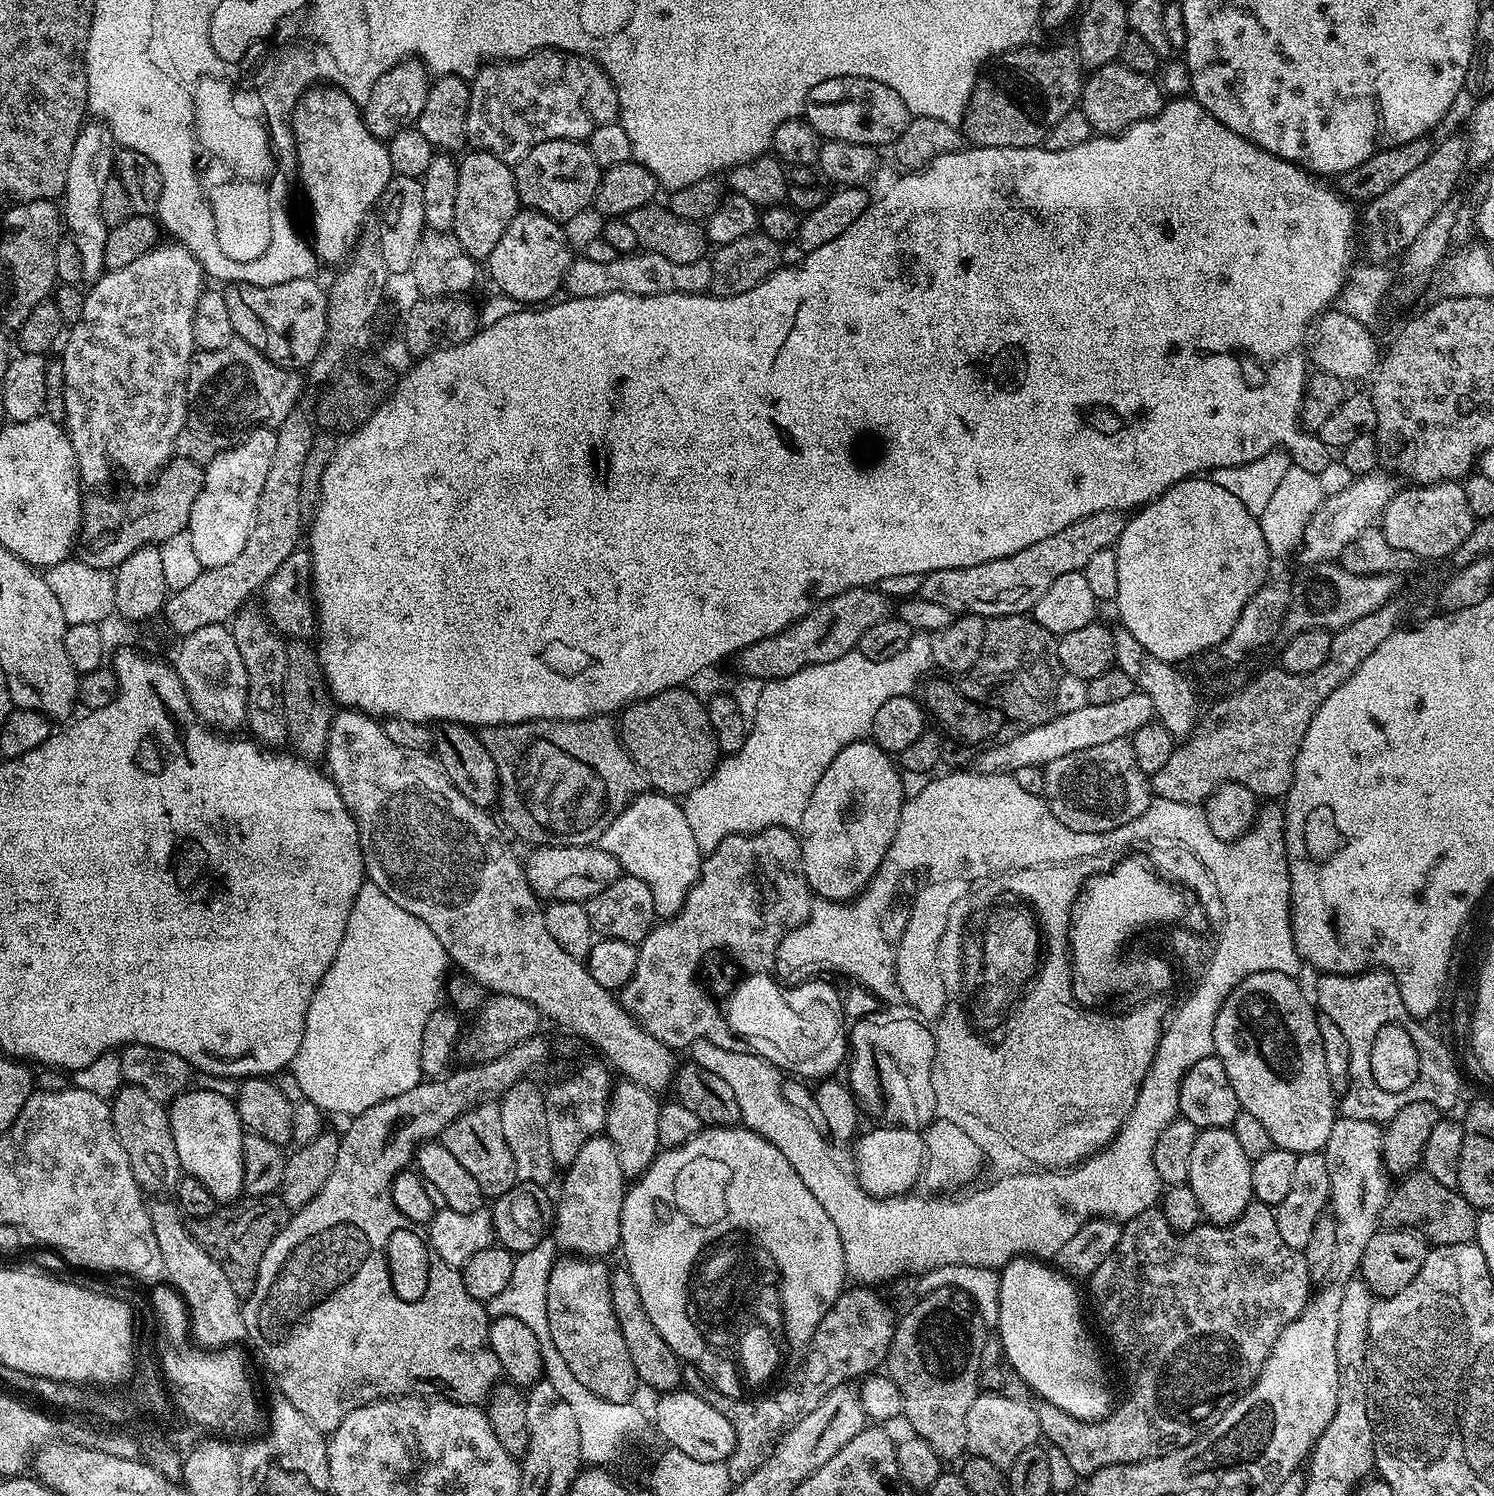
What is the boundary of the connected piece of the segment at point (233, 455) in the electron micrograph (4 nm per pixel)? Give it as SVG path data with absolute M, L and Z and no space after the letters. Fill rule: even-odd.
M261 426L251 429L241 440L244 440L241 444L236 444L225 452L224 449L217 451L214 459L204 468L204 485L194 502L194 510L190 510L190 522L186 531L202 568L226 566L226 562L238 558L246 546L246 538L250 538L250 526L254 526L258 498L262 494L262 485L266 483L266 473L270 470L270 458L274 458L276 433L271 427Z

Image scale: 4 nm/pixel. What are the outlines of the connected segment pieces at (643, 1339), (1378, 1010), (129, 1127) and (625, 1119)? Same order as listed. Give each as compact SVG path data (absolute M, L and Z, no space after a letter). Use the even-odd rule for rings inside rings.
M613 1267L610 1278L610 1302L614 1306L614 1318L618 1318L618 1326L622 1330L622 1338L626 1338L626 1350L630 1350L630 1362L634 1362L636 1379L648 1388L657 1388L657 1393L671 1392L680 1380L681 1361L666 1346L662 1334L654 1330L654 1322L646 1314L642 1306L642 1298L638 1298L638 1290L630 1278L627 1268Z
M1369 970L1355 972L1353 976L1342 974L1324 974L1319 977L1316 984L1316 996L1314 992L1314 1004L1323 1015L1330 1017L1338 1030L1346 1034L1346 1046L1356 1052L1356 1020L1370 1020L1378 1024L1380 1020L1396 1018L1400 1016L1400 1008L1403 1006L1402 994L1398 982L1392 973L1383 970Z
M125 1083L120 1091L112 1097L110 1107L116 1137L122 1146L122 1150L126 1150L130 1170L134 1170L134 1178L140 1183L141 1189L148 1194L151 1194L151 1192L156 1192L152 1194L164 1194L167 1193L164 1192L167 1188L168 1191L175 1189L177 1182L180 1181L182 1169L178 1162L178 1150L174 1150L174 1134L170 1126L168 1108L161 1101L150 1098L150 1094L146 1094L146 1090L130 1083Z
M620 1078L612 1085L612 1091L608 1097L604 1132L608 1141L614 1146L614 1154L618 1154L618 1166L622 1166L622 1174L625 1178L635 1178L643 1174L655 1162L661 1151L658 1142L660 1106L661 1101L657 1093L638 1086L632 1080Z

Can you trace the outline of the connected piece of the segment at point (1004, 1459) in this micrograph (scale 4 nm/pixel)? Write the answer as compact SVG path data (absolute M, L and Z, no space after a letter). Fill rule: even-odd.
M993 1392L978 1394L974 1402L970 1402L970 1410L966 1410L967 1451L978 1458L986 1458L986 1462L994 1462L999 1468L1007 1469L1014 1458L1022 1454L1022 1450L1033 1447L1041 1439L1040 1413L1030 1405L1028 1400L1002 1398Z

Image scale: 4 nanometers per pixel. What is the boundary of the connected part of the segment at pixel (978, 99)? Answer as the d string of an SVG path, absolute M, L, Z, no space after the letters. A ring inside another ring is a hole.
M1071 43L1060 44L1057 48L1032 47L1013 48L995 57L991 67L977 79L962 125L963 135L967 139L969 136L975 147L1035 148L1043 145L1050 126L1079 105L1080 89L1086 76L1075 47Z

